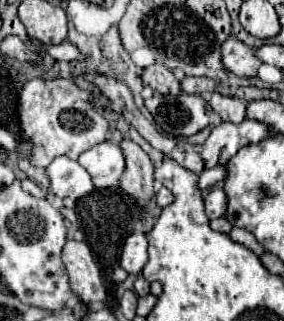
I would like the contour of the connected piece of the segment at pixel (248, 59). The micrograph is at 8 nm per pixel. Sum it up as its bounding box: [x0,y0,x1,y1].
[221,37,261,77]

